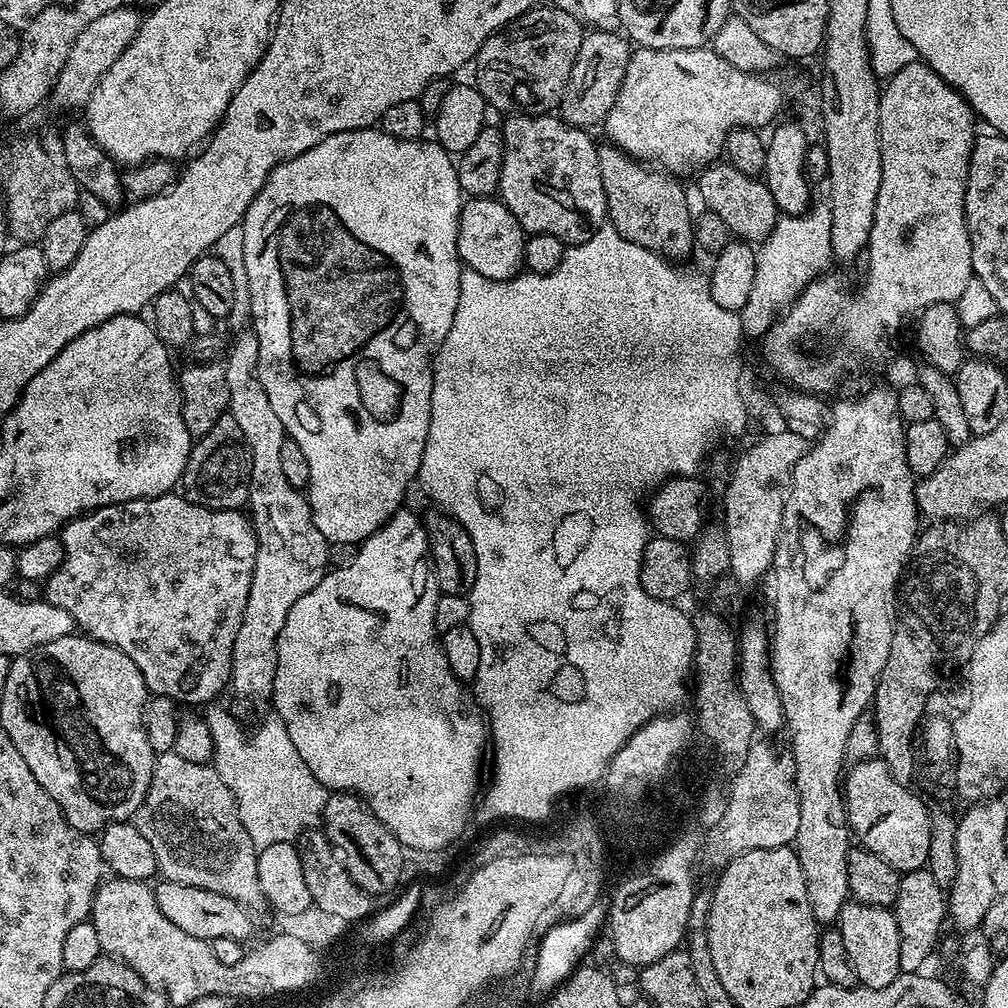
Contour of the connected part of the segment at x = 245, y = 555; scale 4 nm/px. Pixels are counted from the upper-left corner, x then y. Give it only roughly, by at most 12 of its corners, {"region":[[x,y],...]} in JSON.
{"region":[[180,494],[68,521],[43,599],[149,693],[229,687],[243,511]]}

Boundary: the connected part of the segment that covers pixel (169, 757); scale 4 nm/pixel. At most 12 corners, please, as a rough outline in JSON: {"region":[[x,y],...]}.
{"region":[[159,753],[134,823],[163,879],[261,903],[211,763]]}

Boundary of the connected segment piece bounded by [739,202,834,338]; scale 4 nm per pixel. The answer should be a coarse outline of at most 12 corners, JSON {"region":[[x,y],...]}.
{"region":[[830,210],[781,215],[756,252],[741,333],[763,338],[833,263]]}

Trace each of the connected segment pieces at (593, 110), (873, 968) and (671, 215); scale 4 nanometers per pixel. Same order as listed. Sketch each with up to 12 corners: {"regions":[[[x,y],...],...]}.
{"regions":[[[612,30],[585,35],[558,105],[587,129],[612,109],[630,55]],[[849,902],[838,927],[863,987],[902,974],[892,908]],[[601,147],[607,223],[665,258],[694,252],[677,179]]]}

